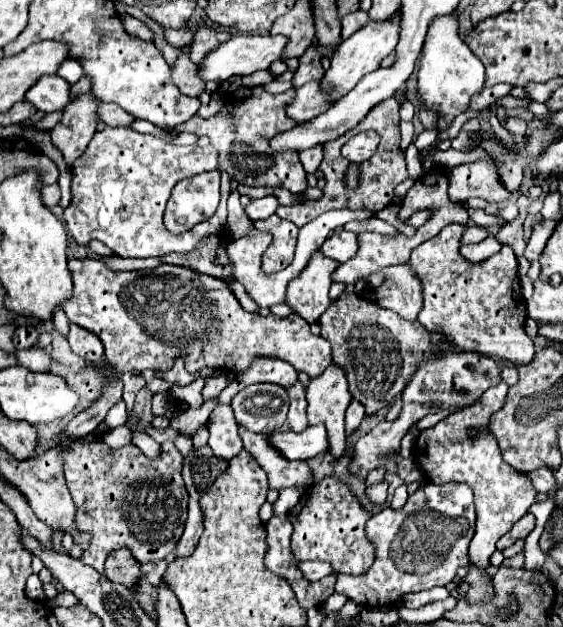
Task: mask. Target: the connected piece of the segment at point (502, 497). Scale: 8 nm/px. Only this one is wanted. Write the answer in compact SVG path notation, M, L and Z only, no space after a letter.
M501 382L495 388L489 388L483 398L473 404L467 410L461 410L457 414L449 414L435 426L423 430L417 438L415 452L413 456L421 462L425 478L435 484L445 484L445 482L465 482L471 486L475 492L475 508L477 508L477 528L475 536L469 546L469 556L471 556L471 568L465 576L463 582L471 586L471 590L465 592L465 598L469 602L487 602L493 596L493 586L489 578L485 576L485 568L489 566L489 556L497 550L495 544L497 540L511 530L511 526L527 514L531 504L537 502L537 492L531 484L531 480L507 466L501 458L501 450L489 450L495 446L495 440L489 434L481 434L477 440L469 440L467 428L469 426L487 426L489 418L493 412L501 408L501 402L505 402L509 386Z

